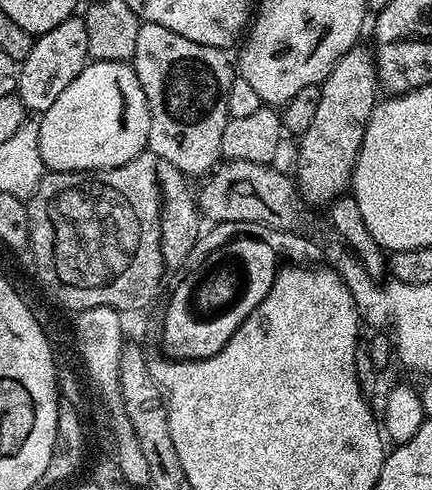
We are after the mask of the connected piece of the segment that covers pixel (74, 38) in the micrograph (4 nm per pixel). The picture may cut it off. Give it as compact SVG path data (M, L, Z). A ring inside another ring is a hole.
M73 16L62 20L58 28L50 28L50 32L39 35L32 43L30 56L26 56L20 63L18 93L25 111L48 110L50 104L58 100L59 94L74 81L74 76L78 76L78 72L82 72L89 61L86 24L83 17Z

